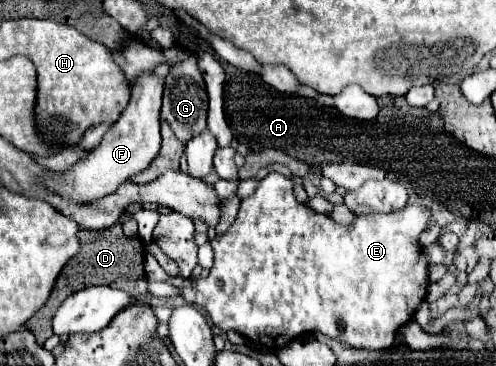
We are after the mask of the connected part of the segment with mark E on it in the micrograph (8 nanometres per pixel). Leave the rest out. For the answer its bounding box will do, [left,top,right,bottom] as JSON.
[181,172,433,350]

